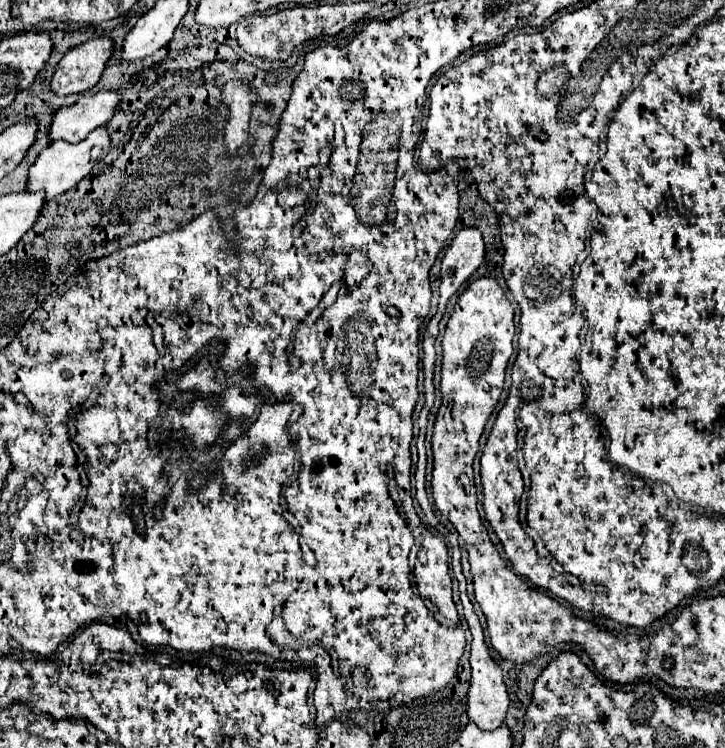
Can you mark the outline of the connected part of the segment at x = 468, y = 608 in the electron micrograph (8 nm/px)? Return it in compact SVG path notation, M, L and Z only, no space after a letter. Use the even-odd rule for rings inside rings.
M458 548L452 550L452 570L454 576L458 580L458 592L460 592L460 602L464 606L464 616L468 620L470 632L472 632L472 650L470 650L470 666L472 666L472 680L470 680L470 688L468 688L468 720L474 722L478 728L482 730L496 730L504 724L506 718L506 710L508 710L508 692L502 680L502 670L498 668L498 664L490 658L488 646L484 642L484 634L482 634L482 626L478 622L478 616L474 612L473 605L470 604L468 596L466 596L466 578L462 574L461 554Z

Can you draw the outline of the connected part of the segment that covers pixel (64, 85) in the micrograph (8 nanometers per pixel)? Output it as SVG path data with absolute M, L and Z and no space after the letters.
M108 36L88 40L72 48L58 62L58 68L50 82L50 90L58 96L88 92L100 80L110 56L112 40Z

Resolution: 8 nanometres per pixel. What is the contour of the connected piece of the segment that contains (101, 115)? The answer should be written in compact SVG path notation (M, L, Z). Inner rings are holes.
M98 92L94 96L82 96L72 106L62 106L52 116L52 124L48 128L50 140L66 140L70 144L82 142L88 132L106 124L110 116L118 108L118 94L114 92Z

